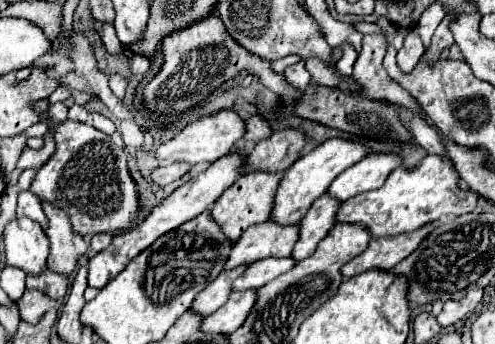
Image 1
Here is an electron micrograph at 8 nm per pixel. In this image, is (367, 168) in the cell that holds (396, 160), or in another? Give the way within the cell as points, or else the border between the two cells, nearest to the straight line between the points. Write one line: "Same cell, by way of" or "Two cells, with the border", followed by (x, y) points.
Same cell, by way of (381, 164)

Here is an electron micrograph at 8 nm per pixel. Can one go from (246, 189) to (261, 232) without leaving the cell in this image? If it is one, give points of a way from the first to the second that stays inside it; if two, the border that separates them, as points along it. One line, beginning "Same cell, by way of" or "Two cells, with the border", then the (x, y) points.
Two cells, with the border (235, 242), (240, 238), (240, 235), (244, 234), (244, 231), (248, 230), (248, 227), (256, 223), (263, 223), (271, 218)

